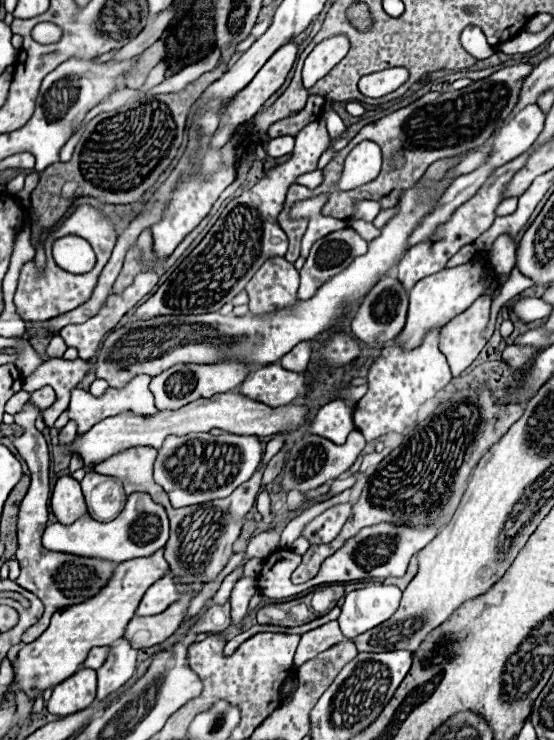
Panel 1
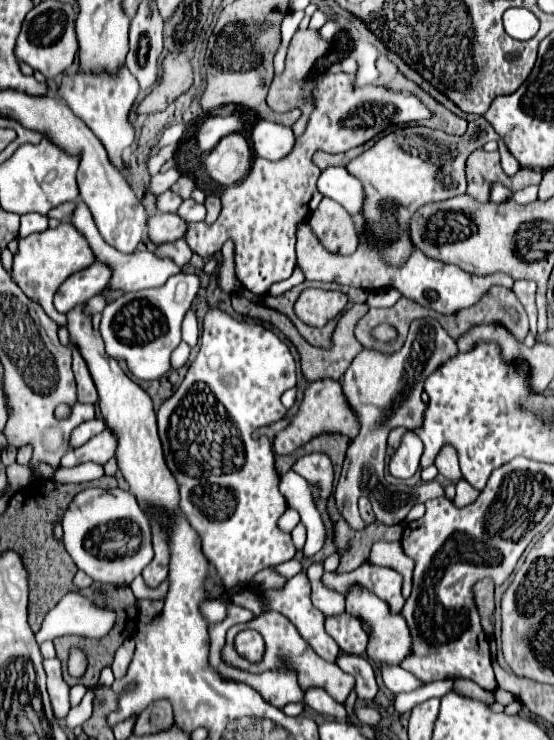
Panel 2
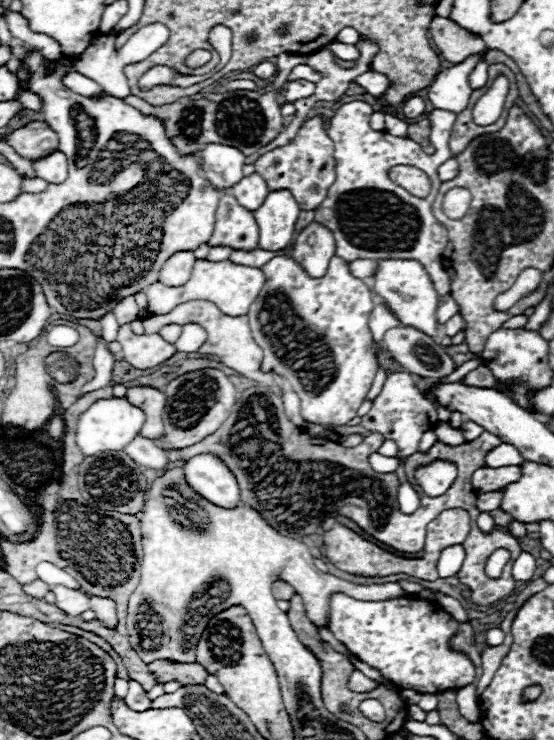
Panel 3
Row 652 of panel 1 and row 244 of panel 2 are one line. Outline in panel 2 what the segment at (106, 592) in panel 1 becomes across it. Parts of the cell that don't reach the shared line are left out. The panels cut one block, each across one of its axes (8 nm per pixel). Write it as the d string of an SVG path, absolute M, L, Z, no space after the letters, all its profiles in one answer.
M62 222L58 228L48 228L44 232L20 238L18 250L16 250L14 262L12 262L12 280L20 286L20 290L30 300L36 300L54 322L64 326L66 316L54 308L52 296L70 274L74 274L82 268L88 268L90 264L94 264L94 256L92 256L92 250L88 248L88 242L84 238L80 238L78 232L74 232L72 224Z

